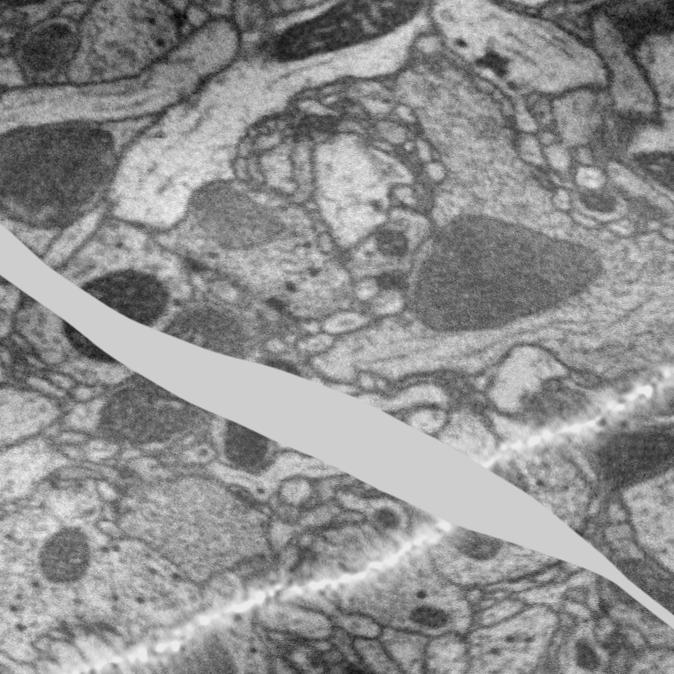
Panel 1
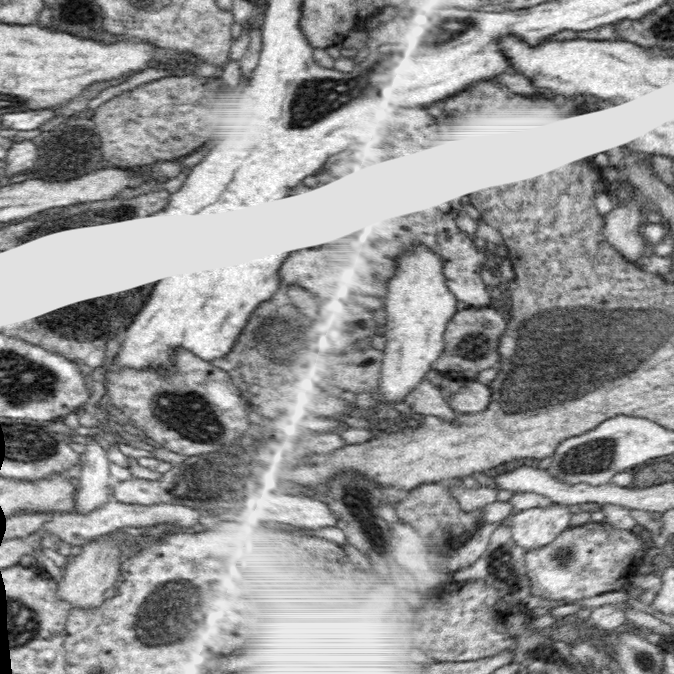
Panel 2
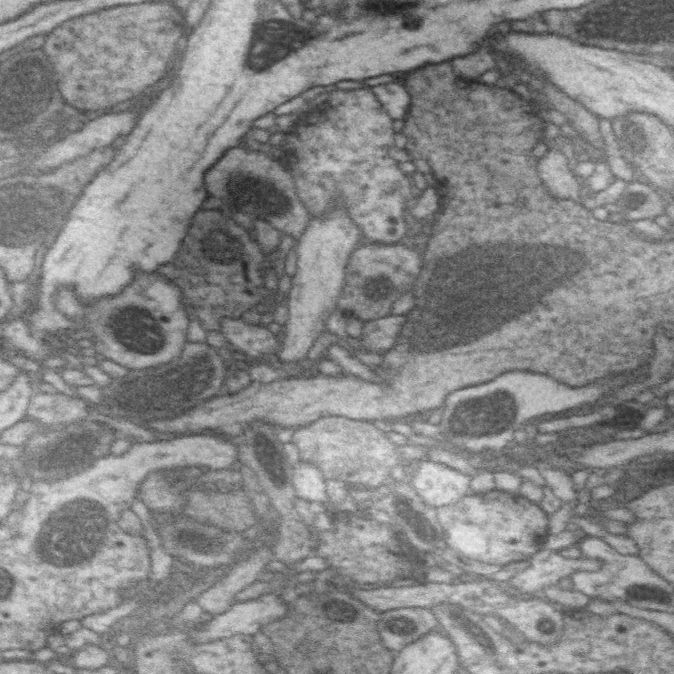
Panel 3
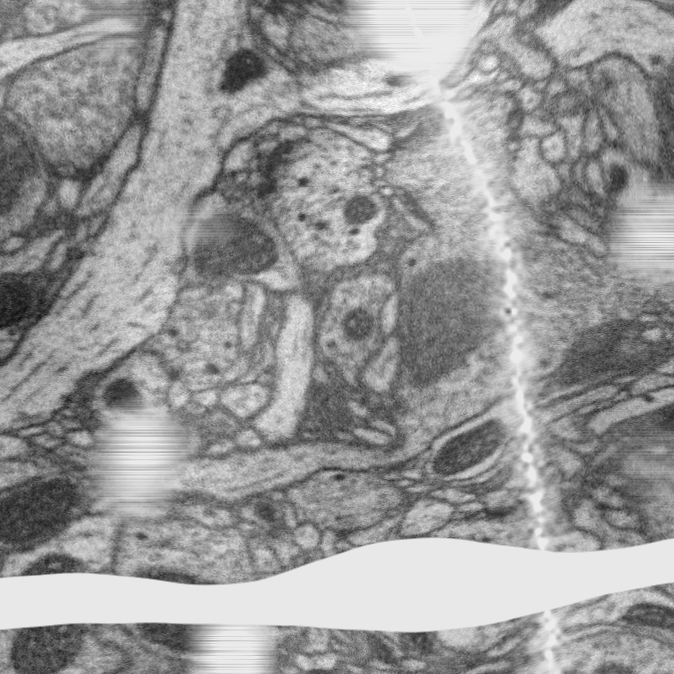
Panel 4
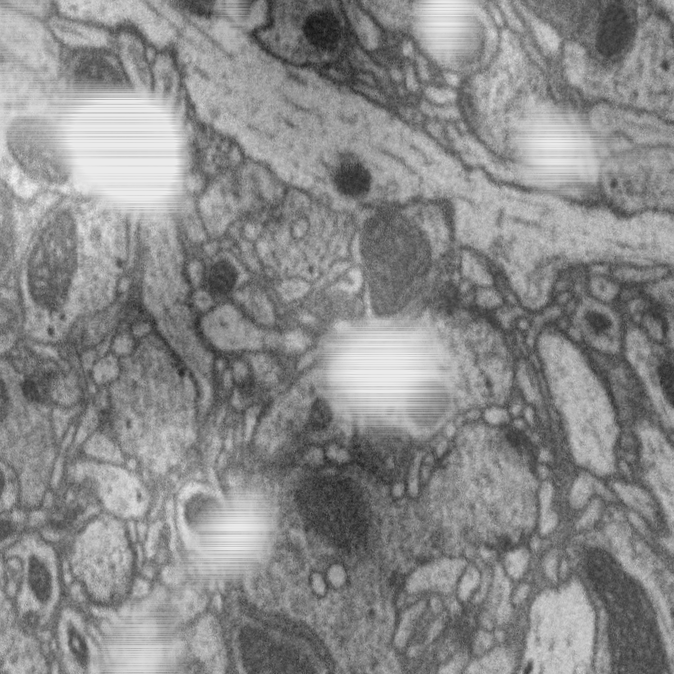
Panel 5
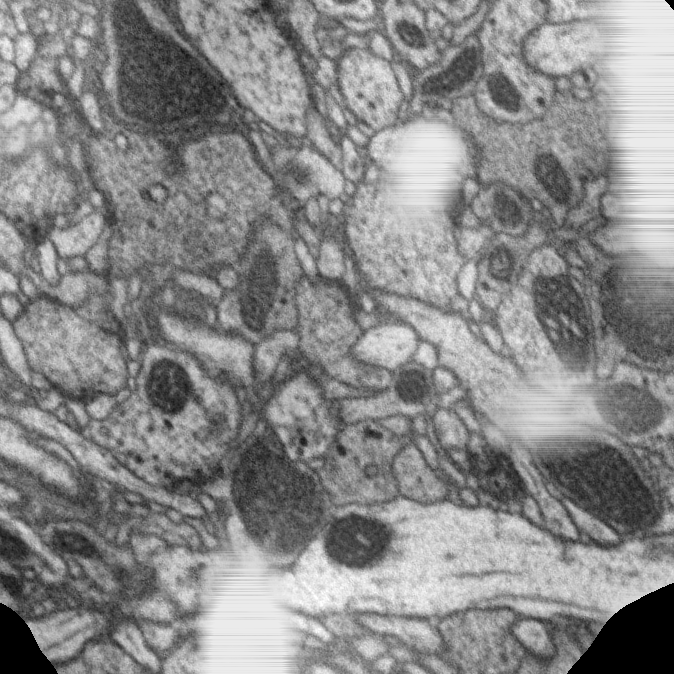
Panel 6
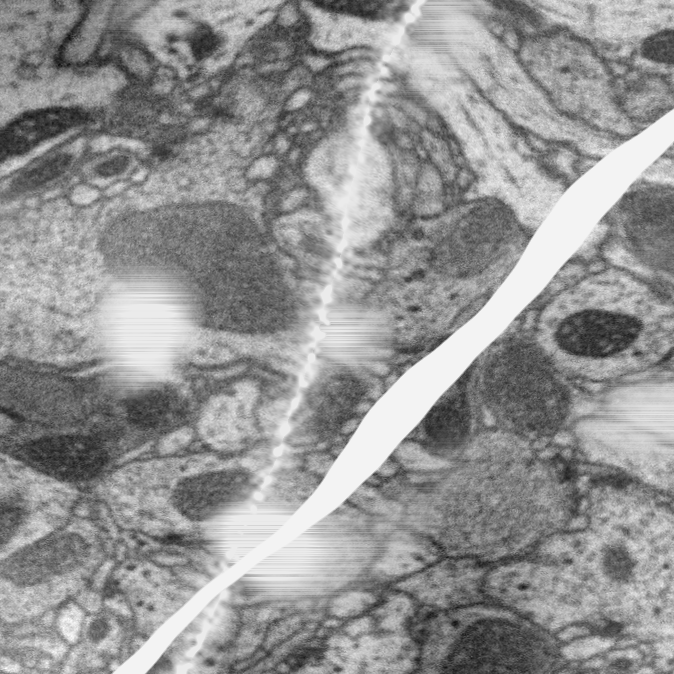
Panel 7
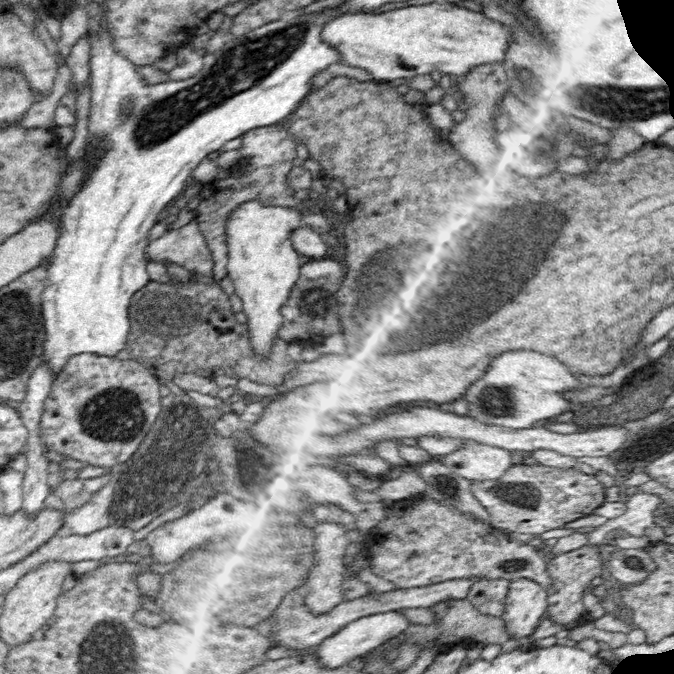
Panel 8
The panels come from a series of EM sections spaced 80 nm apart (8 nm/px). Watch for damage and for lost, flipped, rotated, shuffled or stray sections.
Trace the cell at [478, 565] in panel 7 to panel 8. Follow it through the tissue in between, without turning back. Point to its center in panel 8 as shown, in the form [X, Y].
[299, 630]

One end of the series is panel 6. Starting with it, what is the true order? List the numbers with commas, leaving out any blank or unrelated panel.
6, 5, 4, 3, 2, 8, 1, 7

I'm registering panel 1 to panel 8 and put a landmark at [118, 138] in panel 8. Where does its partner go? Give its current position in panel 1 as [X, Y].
[234, 41]

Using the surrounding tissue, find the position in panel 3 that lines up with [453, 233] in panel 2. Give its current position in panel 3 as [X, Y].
[377, 159]

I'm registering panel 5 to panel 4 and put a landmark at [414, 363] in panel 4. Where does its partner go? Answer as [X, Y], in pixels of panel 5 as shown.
[295, 470]

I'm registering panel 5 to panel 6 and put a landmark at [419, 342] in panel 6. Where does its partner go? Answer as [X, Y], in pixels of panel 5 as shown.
[191, 310]

